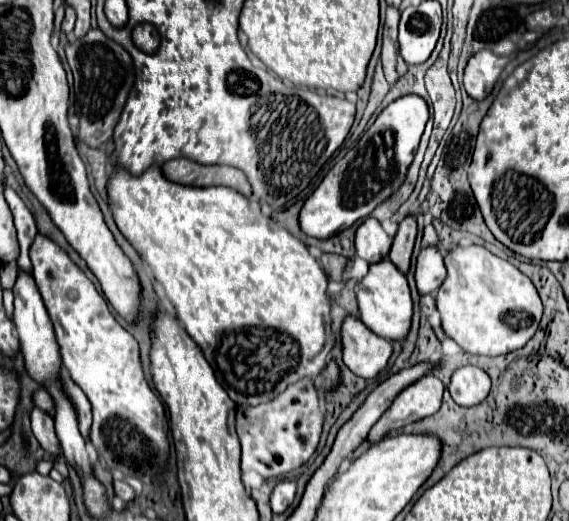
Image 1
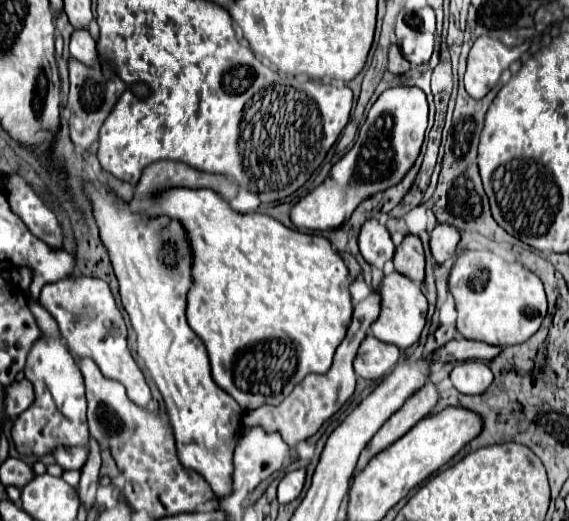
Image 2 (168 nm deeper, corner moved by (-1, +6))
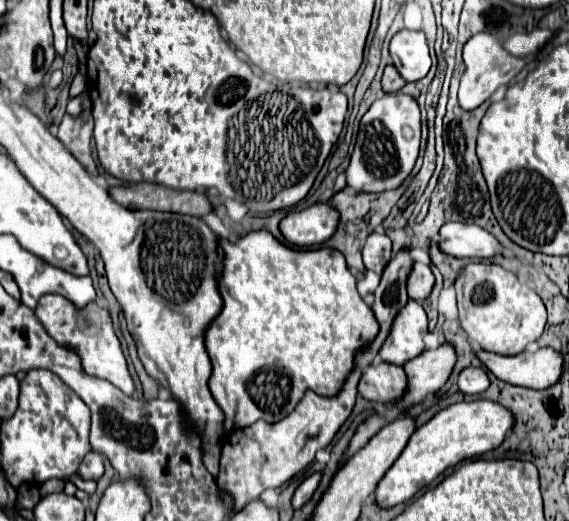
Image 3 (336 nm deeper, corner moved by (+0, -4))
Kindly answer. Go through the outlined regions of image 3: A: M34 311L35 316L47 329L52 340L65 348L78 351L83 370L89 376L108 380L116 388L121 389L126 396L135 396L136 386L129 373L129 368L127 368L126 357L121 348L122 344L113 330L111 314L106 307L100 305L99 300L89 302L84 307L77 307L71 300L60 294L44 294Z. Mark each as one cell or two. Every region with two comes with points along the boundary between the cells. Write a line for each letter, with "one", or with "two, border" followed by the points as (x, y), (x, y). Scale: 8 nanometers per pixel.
A: one

